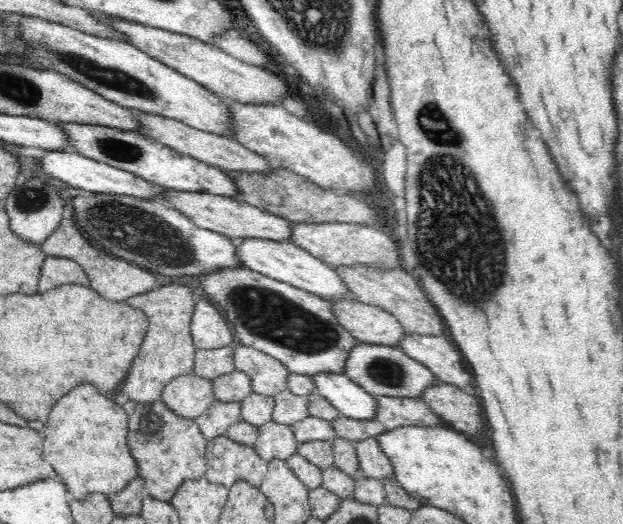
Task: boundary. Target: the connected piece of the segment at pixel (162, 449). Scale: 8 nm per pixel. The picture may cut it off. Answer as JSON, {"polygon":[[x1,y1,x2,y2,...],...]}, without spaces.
{"polygon":[[162,400,138,403,130,415,127,445,144,479,146,495,160,501,170,502,184,481,208,474,208,441,195,419,174,413]]}

